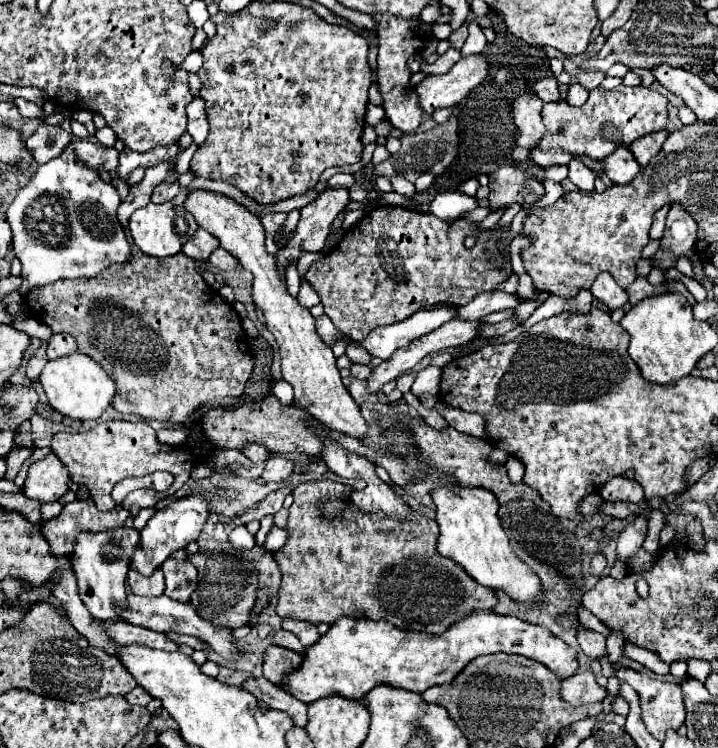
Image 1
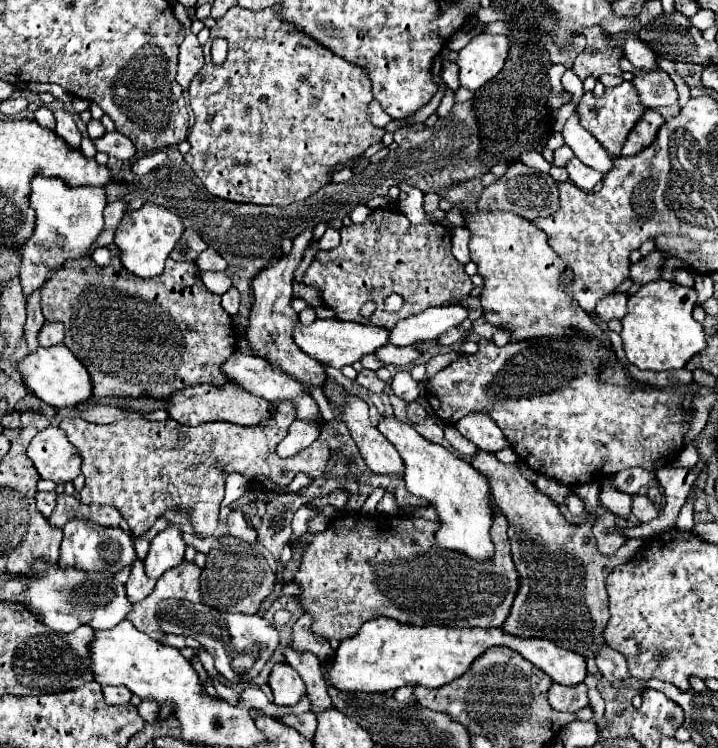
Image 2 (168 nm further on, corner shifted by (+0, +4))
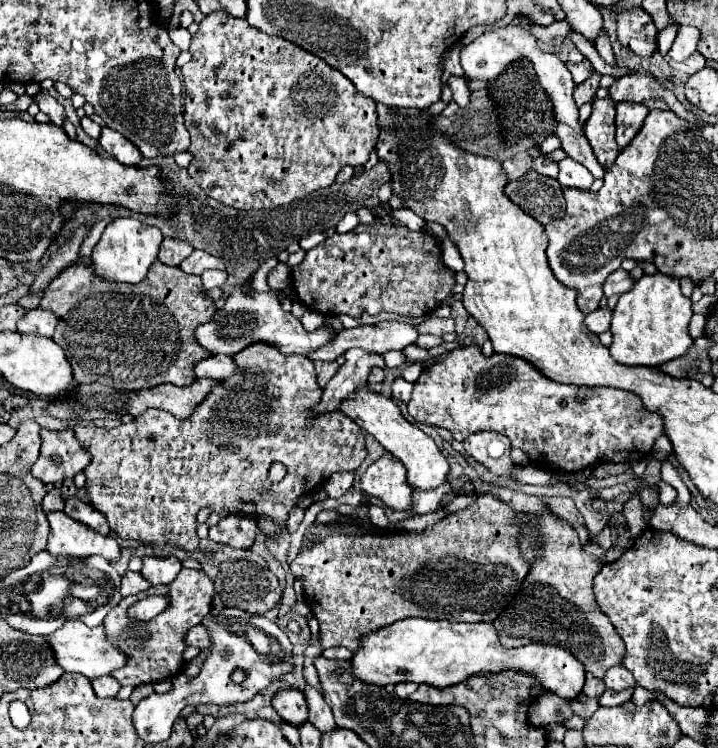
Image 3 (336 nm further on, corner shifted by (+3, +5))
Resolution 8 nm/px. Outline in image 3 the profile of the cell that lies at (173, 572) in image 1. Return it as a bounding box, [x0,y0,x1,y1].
[103,568,215,688]

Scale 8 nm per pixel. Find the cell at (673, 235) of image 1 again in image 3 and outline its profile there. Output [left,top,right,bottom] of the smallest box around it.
[603,268,635,298]

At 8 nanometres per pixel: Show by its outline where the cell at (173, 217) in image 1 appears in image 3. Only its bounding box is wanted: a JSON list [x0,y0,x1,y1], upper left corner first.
[91,218,163,284]

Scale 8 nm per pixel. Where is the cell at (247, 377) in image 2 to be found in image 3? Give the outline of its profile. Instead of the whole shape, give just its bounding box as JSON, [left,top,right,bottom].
[195,354,237,380]

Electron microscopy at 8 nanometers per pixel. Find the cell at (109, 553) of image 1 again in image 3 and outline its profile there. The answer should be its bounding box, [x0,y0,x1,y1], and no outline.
[47,512,121,562]

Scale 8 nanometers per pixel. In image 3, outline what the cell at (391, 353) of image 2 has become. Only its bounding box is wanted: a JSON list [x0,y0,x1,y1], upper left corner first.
[401,344,431,366]

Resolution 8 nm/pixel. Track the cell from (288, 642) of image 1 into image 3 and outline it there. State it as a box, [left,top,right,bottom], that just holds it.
[303,682,337,732]

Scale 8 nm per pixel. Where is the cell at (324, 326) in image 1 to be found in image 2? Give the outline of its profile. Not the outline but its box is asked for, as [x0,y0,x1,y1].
[292,319,388,367]

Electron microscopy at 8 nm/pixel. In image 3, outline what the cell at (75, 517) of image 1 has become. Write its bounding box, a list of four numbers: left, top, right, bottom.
[63,496,111,534]

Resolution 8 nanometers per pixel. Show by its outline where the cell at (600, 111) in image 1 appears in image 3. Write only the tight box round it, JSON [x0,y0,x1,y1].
[585,98,619,168]

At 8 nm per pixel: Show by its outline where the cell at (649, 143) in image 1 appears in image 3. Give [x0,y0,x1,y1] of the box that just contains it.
[617,102,649,148]

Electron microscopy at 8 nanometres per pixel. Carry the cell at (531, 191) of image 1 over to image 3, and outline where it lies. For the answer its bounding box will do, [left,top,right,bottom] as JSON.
[505,170,565,224]

